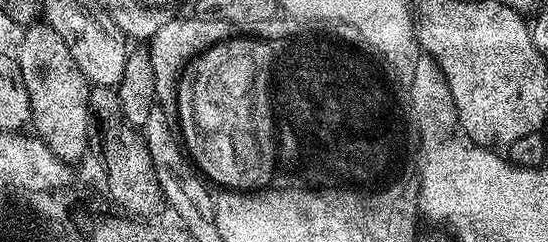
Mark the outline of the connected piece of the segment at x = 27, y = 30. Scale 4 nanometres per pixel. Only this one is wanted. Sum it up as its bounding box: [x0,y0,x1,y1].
[16,23,92,161]

